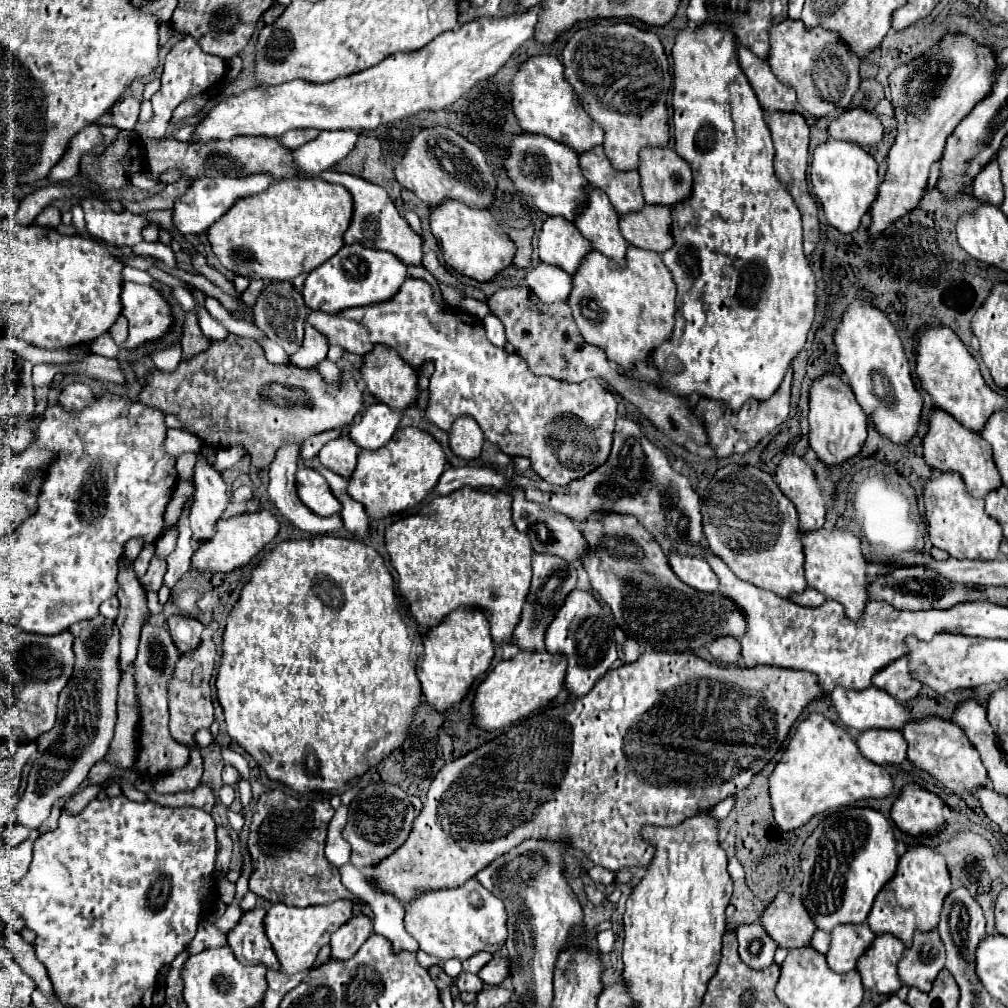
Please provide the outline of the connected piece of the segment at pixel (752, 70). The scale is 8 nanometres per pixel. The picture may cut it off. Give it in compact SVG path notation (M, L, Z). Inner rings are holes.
M739 46L737 48L737 58L739 58L739 66L745 72L745 76L749 78L759 104L763 106L763 110L767 112L775 112L775 110L795 110L795 90L791 86L785 86L783 82L779 82L773 72L769 70L767 60L757 58L749 48Z

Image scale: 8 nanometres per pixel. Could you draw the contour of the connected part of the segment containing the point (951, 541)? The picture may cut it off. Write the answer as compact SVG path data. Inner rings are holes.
M937 472L937 476L927 478L923 486L923 502L929 522L929 540L935 548L949 552L949 556L953 558L997 558L999 544L1003 540L1003 530L995 518L985 514L983 498L973 498L971 494L967 494L961 474Z

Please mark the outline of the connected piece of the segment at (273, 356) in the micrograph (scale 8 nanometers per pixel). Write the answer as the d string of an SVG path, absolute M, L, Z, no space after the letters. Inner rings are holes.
M265 340L265 342L261 342L261 346L263 346L263 350L265 350L265 356L267 356L273 364L287 364L287 362L289 362L287 352L285 352L281 346L277 346L275 342Z

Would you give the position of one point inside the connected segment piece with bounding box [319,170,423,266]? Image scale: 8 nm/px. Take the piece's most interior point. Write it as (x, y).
(376, 223)

